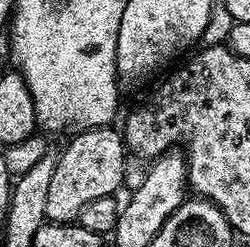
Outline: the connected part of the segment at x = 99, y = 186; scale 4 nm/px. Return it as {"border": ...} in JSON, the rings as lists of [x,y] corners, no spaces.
{"border":[[[112,125],[81,129],[77,137],[56,157],[54,175],[50,179],[50,195],[46,198],[48,221],[75,222],[86,203],[115,194],[124,181],[124,134]]]}

